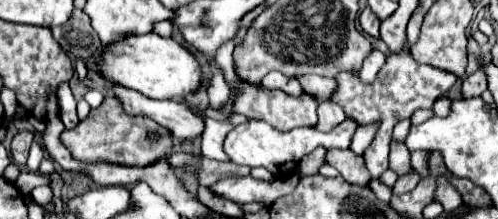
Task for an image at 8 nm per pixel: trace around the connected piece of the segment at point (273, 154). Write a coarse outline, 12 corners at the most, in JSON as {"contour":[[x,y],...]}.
{"contour":[[249,119],[225,139],[237,165],[289,177],[299,159],[323,145],[349,149],[359,123],[323,133],[277,131]]}

